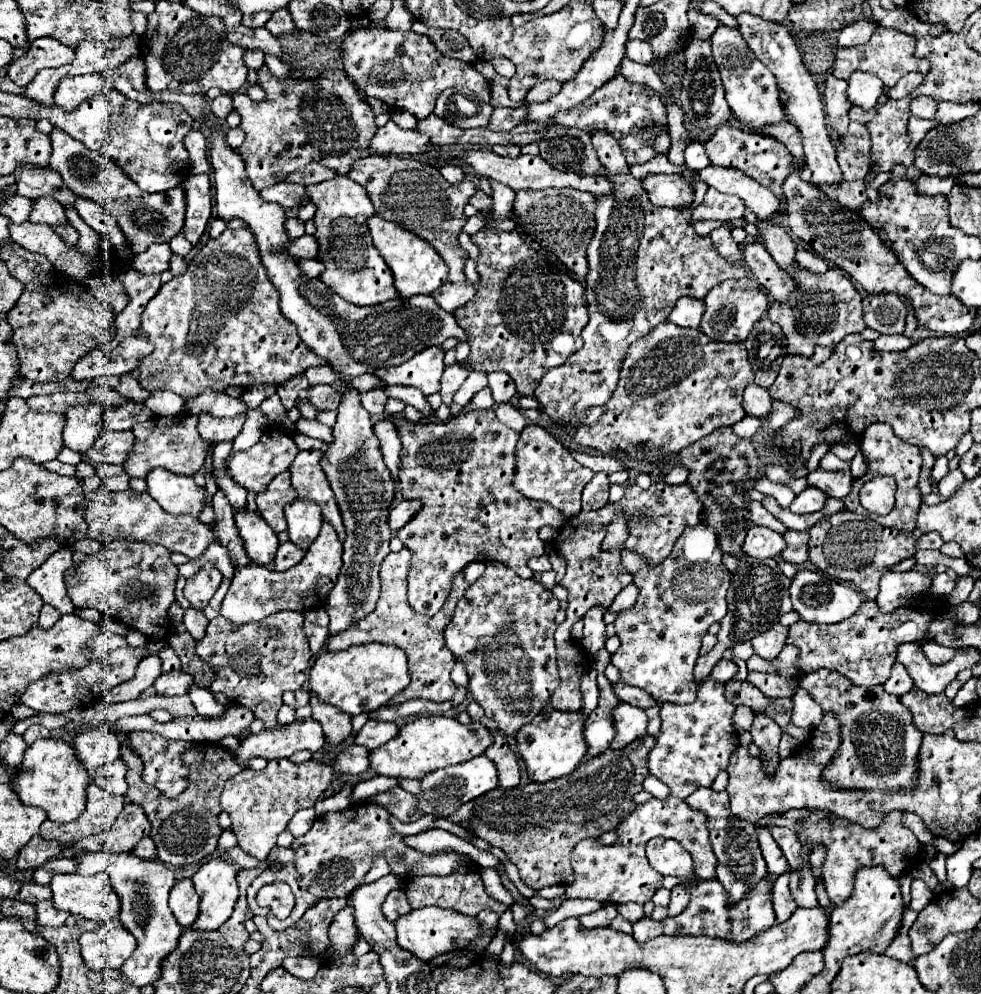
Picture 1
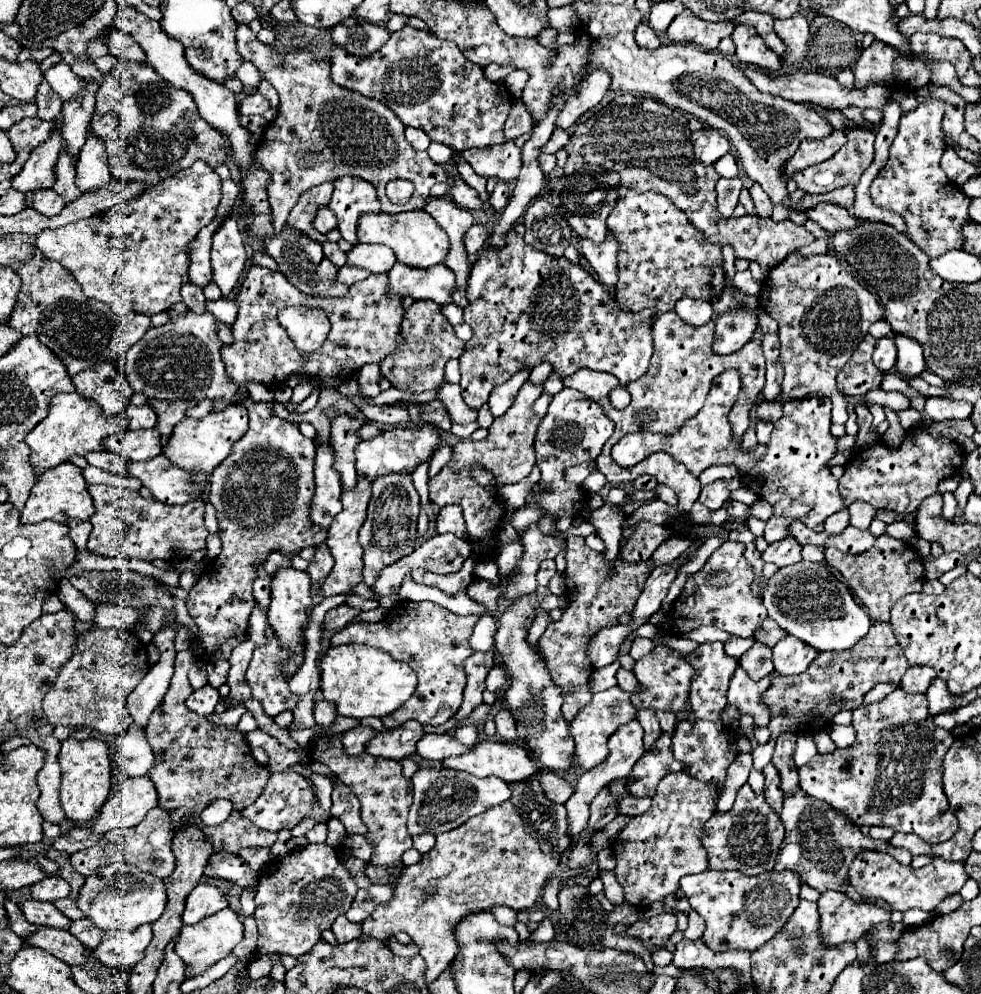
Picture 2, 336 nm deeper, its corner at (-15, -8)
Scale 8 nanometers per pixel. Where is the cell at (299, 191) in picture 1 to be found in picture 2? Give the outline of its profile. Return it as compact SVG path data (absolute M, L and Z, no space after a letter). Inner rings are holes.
M323 207L323 209L317 211L317 217L315 217L313 225L315 225L315 229L317 229L319 233L327 235L331 229L337 227L337 221L335 221L335 215L333 215L327 207Z

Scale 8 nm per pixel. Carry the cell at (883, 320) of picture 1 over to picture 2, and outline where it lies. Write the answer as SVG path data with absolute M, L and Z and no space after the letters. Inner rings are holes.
M895 335L893 337L895 345L897 345L897 371L899 375L903 375L903 379L907 377L919 377L921 371L925 369L925 361L923 361L923 351L919 347L917 341L903 337L903 335Z

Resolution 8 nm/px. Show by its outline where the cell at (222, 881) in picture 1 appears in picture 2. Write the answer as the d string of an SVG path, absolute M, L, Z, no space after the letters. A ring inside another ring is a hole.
M231 907L203 919L201 923L183 925L175 951L185 961L185 975L195 977L199 973L205 973L205 969L209 969L213 963L227 957L233 951L233 947L241 941L241 937L243 937L243 921Z

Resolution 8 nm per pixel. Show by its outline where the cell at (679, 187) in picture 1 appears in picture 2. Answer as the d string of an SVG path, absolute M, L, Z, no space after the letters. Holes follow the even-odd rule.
M719 179L717 181L717 207L723 217L733 217L733 209L739 203L741 193L741 179Z

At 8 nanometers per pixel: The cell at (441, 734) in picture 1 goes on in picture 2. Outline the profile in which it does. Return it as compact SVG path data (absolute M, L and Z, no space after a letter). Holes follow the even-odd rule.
M481 741L471 753L459 757L447 757L443 761L447 769L467 771L475 777L501 777L505 783L525 781L539 771L529 753L515 743Z

